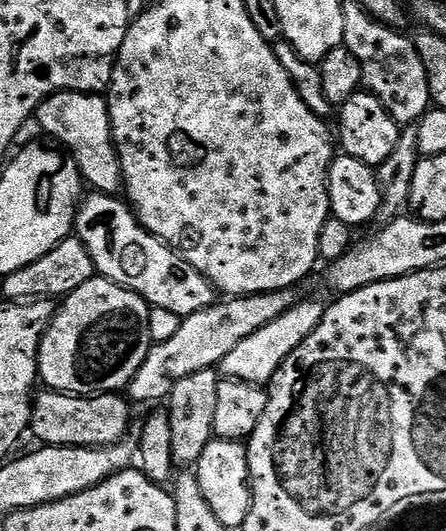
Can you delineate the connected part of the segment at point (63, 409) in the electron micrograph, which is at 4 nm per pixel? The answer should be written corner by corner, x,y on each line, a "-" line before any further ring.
47,390
34,395
29,430
44,446
111,446
128,437
130,408
128,399
118,393
76,396

